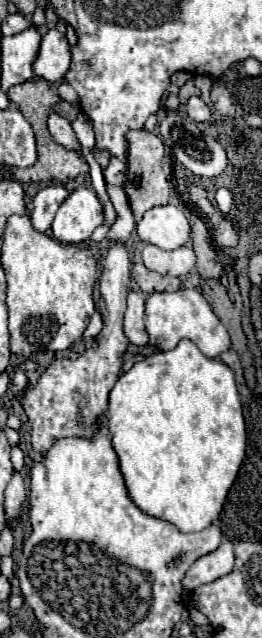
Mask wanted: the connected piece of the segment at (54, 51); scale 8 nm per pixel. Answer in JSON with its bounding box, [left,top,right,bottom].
[33,29,71,83]

